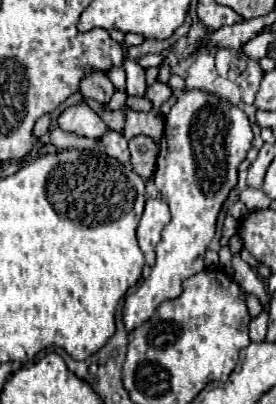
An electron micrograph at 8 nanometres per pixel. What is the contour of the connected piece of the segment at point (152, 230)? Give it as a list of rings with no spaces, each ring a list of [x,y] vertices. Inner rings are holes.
[[[148,199],[138,227],[138,245],[146,255],[146,263],[150,267],[154,265],[154,247],[160,241],[160,233],[168,221],[170,221],[168,205],[162,199]]]

